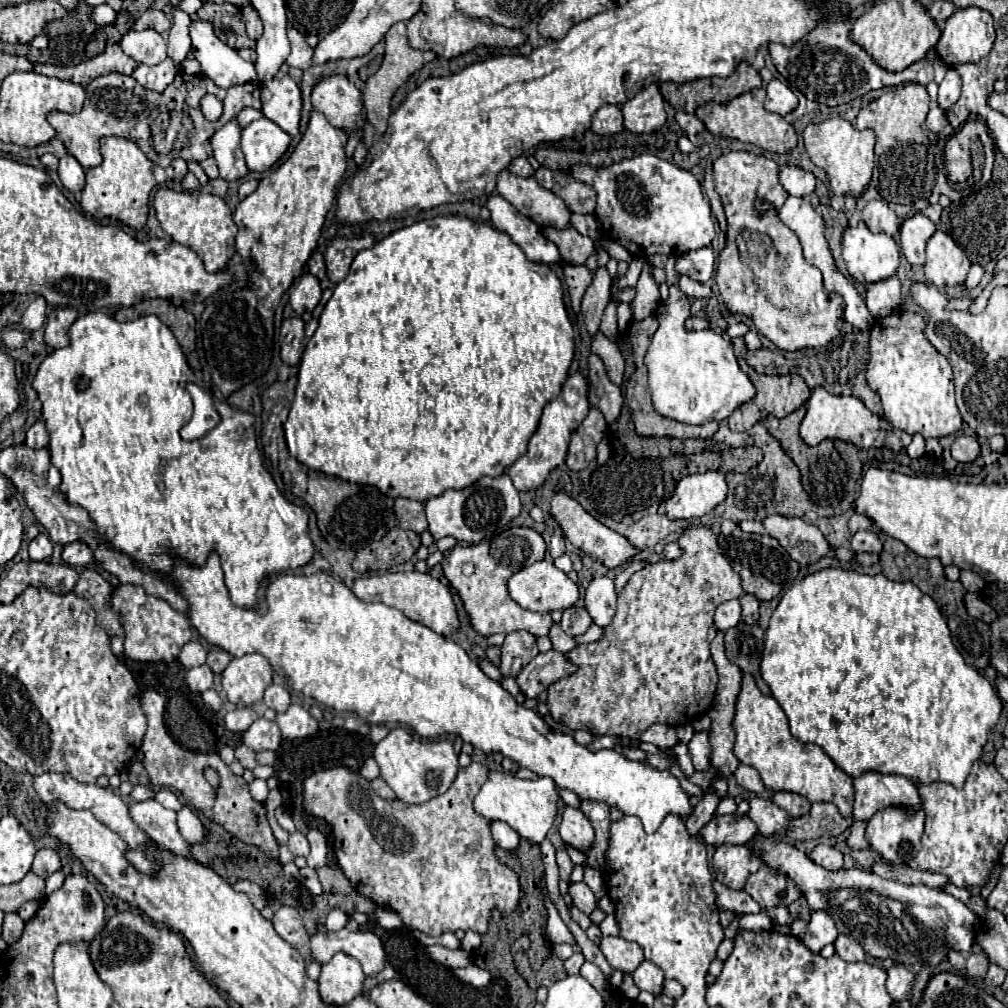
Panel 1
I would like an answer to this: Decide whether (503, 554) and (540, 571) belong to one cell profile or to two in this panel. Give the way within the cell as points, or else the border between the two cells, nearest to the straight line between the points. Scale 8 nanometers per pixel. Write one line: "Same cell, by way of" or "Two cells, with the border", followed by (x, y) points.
Two cells, with the border (544, 559), (512, 573), (512, 576), (508, 579), (507, 588), (509, 596), (521, 608), (549, 613)

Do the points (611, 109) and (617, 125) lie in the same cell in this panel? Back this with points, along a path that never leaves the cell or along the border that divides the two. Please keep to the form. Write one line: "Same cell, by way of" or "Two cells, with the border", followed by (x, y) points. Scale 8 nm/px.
Same cell, by way of (611, 119)

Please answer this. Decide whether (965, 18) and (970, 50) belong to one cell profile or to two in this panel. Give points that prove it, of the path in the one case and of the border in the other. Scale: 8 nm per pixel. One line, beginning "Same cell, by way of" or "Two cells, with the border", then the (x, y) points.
Same cell, by way of (972, 34)

